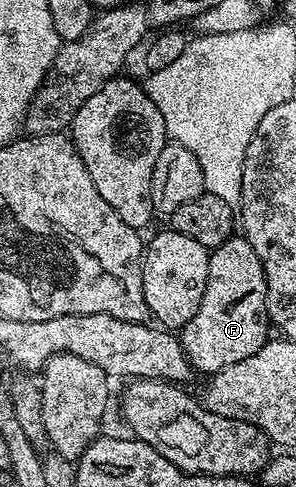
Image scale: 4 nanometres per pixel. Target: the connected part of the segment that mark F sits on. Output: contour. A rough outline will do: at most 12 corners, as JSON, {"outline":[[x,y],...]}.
{"outline":[[233,234],[209,251],[198,314],[179,333],[197,373],[270,339],[266,274]]}

